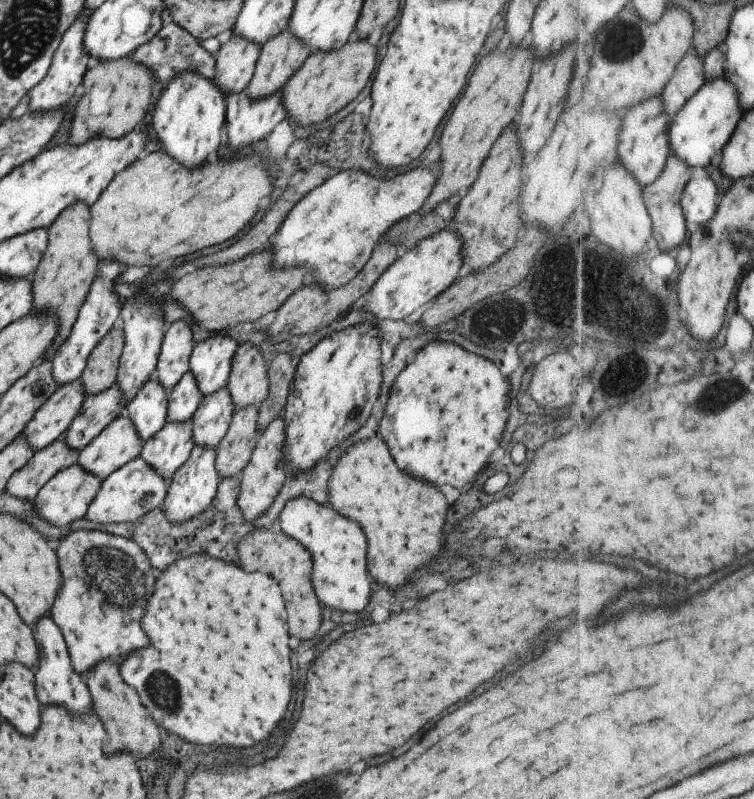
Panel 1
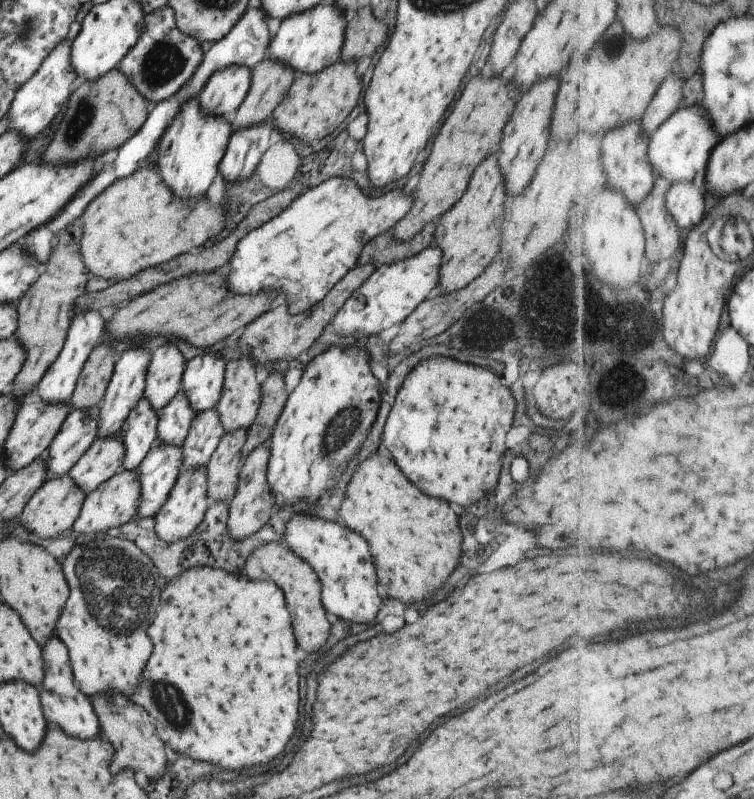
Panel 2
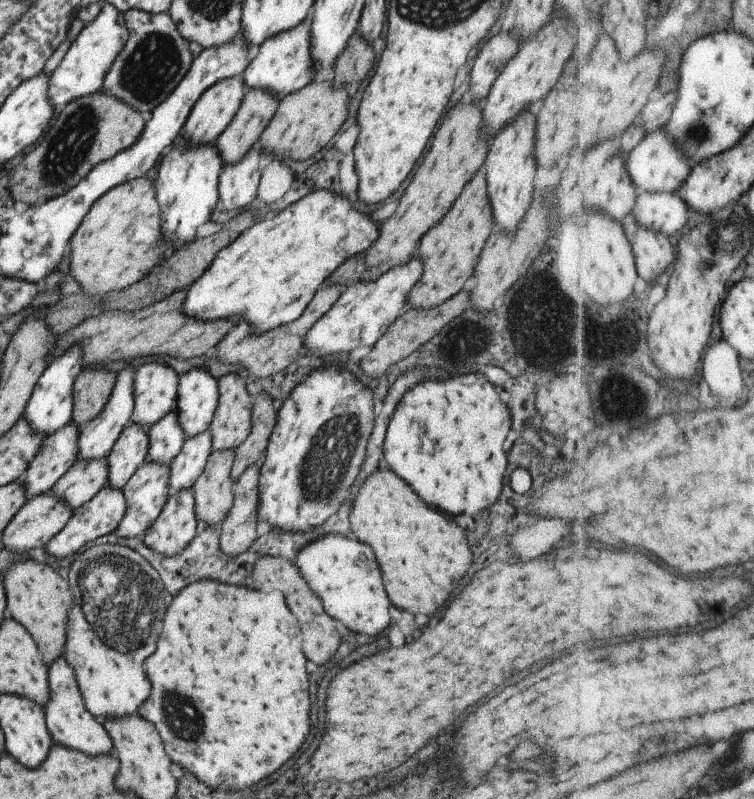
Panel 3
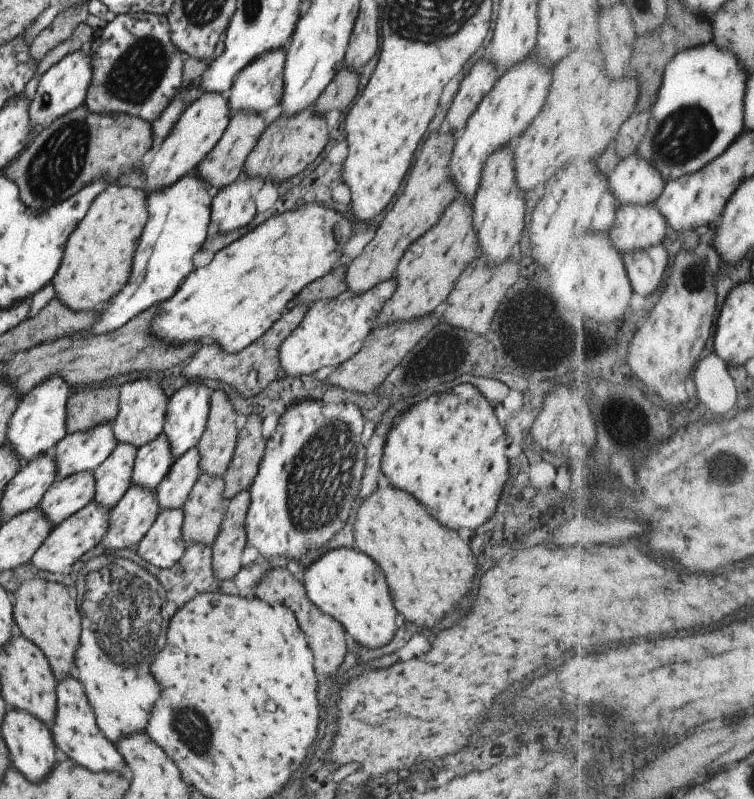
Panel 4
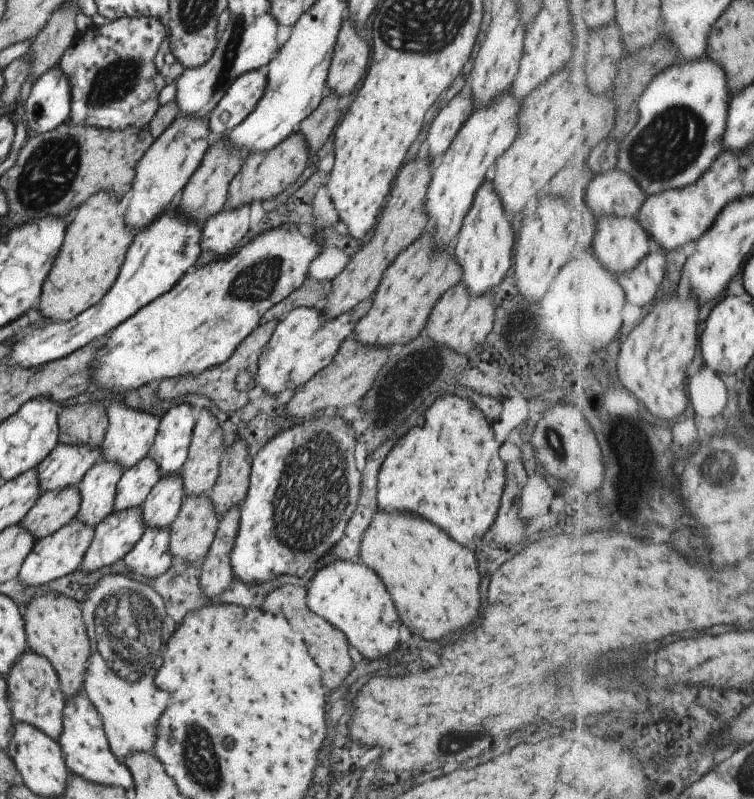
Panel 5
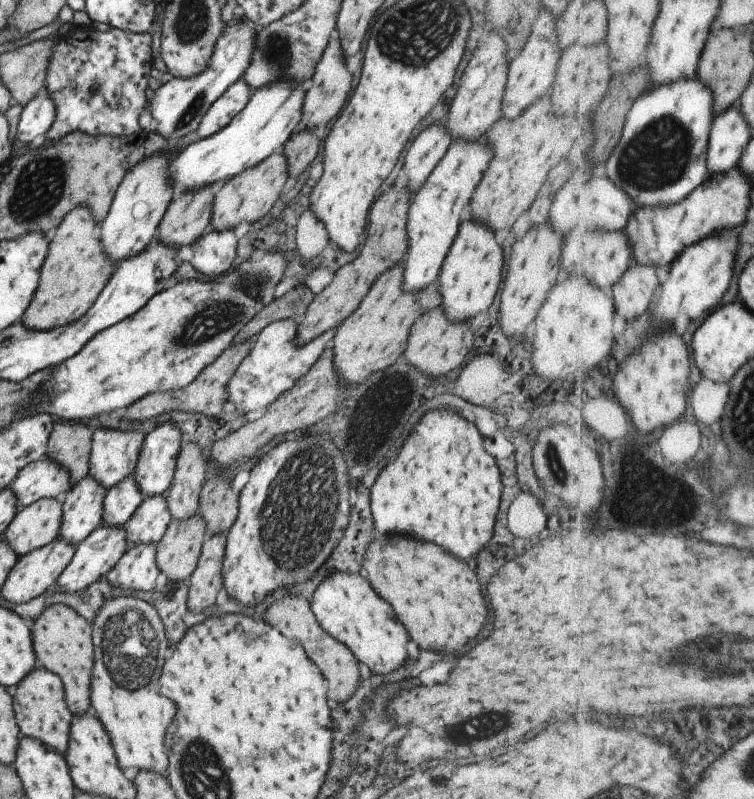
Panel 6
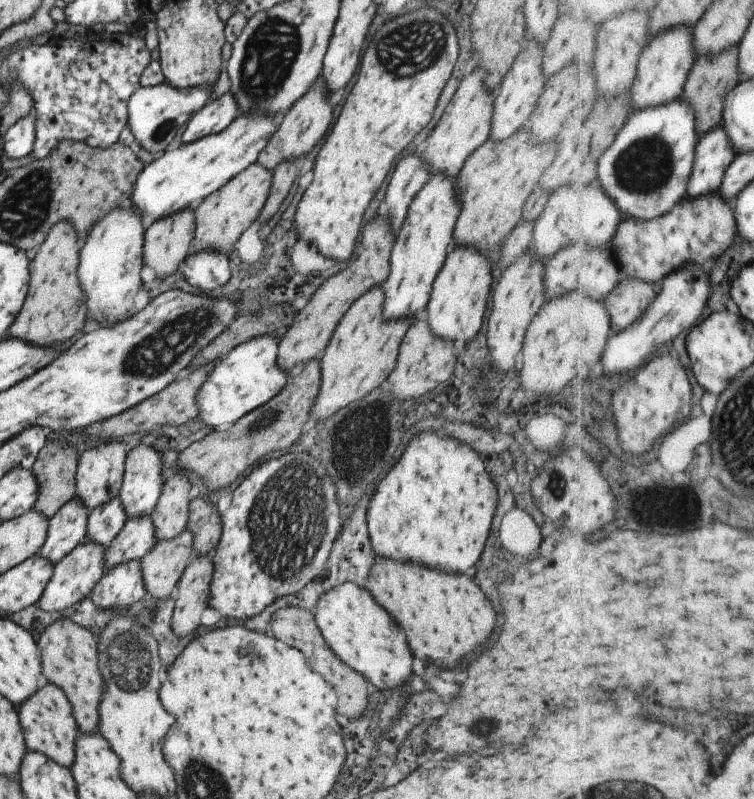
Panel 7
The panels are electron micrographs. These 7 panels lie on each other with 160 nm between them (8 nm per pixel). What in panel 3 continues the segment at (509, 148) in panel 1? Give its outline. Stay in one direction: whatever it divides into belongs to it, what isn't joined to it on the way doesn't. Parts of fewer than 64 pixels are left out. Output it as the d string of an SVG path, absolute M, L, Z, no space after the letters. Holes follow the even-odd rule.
M480 168L463 186L443 218L420 238L418 259L422 262L422 273L406 298L409 307L433 309L458 293L472 276L483 245L495 228L485 175Z

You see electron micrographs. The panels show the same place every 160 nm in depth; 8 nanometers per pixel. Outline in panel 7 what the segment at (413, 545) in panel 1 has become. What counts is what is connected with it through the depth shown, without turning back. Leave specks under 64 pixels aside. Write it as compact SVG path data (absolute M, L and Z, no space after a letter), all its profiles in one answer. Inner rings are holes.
M377 558L364 587L403 628L413 656L441 668L453 668L465 654L481 646L495 624L489 600L465 574L441 574L415 562Z

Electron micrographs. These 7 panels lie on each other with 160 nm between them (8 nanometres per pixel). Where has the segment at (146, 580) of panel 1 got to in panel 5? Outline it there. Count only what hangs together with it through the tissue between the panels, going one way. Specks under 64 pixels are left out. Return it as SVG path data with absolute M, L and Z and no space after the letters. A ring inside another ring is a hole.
M119 573L103 575L86 592L79 608L90 646L81 691L102 718L109 750L120 761L129 753L147 752L154 743L156 722L169 702L169 694L159 690L154 676L161 666L166 640L177 625L166 614L159 594Z

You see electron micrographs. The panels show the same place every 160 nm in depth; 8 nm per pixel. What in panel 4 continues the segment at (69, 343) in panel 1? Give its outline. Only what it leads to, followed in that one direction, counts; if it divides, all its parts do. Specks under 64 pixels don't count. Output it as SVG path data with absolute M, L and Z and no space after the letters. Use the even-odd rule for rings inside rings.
M54 376L35 386L24 394L13 411L5 431L7 443L16 454L21 464L31 462L39 454L50 451L66 436L65 432L65 408L67 405L67 390L69 387L63 378Z

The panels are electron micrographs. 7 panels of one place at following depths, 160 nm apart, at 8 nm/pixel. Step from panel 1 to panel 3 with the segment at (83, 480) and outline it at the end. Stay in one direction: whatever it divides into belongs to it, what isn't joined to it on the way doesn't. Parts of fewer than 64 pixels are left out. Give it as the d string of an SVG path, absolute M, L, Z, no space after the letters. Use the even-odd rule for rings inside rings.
M51 489L24 501L1 534L2 545L8 551L21 553L30 548L45 547L46 542L57 534L71 518L72 508L64 503Z

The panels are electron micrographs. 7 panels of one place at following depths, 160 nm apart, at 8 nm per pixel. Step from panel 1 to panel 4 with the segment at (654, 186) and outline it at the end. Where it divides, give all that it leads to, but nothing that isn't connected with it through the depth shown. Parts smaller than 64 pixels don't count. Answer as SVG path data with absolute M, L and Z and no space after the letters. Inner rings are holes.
M662 243L650 249L625 252L624 261L635 290L643 296L655 292L667 272L669 254Z

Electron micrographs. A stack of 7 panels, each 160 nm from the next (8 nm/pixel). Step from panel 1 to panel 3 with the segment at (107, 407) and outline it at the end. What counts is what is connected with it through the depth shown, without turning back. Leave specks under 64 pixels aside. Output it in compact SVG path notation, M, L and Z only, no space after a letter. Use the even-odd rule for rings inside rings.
M71 420L45 436L38 453L21 476L26 498L48 491L76 461L79 428Z

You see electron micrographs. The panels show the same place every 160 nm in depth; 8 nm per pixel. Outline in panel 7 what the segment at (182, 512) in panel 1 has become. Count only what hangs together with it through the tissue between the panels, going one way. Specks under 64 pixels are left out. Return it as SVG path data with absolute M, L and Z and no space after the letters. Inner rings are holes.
M131 559L105 570L87 597L99 608L124 611L146 596L140 559Z

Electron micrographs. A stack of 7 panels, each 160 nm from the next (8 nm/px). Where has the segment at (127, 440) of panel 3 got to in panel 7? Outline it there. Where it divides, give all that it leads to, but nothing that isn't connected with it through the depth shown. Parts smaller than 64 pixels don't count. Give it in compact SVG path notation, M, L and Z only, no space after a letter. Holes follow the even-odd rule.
M71 497L48 520L45 542L39 553L53 564L86 538L88 512L79 497Z

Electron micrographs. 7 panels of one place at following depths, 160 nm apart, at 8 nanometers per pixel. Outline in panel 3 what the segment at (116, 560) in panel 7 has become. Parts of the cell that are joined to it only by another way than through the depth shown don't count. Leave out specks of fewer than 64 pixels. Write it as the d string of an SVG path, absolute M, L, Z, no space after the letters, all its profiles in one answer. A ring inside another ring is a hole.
M208 428L183 441L180 451L169 462L168 488L170 492L190 488L201 474L211 450Z

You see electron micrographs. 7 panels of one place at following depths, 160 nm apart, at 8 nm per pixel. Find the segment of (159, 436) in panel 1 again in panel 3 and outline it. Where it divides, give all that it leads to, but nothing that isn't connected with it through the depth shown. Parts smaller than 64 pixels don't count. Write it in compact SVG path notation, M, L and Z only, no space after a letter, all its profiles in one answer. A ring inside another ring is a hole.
M144 460L122 486L126 507L124 515L114 530L117 536L123 538L143 536L161 512L170 493L168 488L169 464Z

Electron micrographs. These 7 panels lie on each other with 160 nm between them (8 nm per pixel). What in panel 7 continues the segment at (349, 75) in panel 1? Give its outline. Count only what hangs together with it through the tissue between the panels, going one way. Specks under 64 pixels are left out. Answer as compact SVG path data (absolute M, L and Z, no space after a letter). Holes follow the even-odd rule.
M253 163L203 198L199 206L194 208L195 230L191 252L219 251L225 256L229 255L243 229L257 220L271 183L272 171Z

